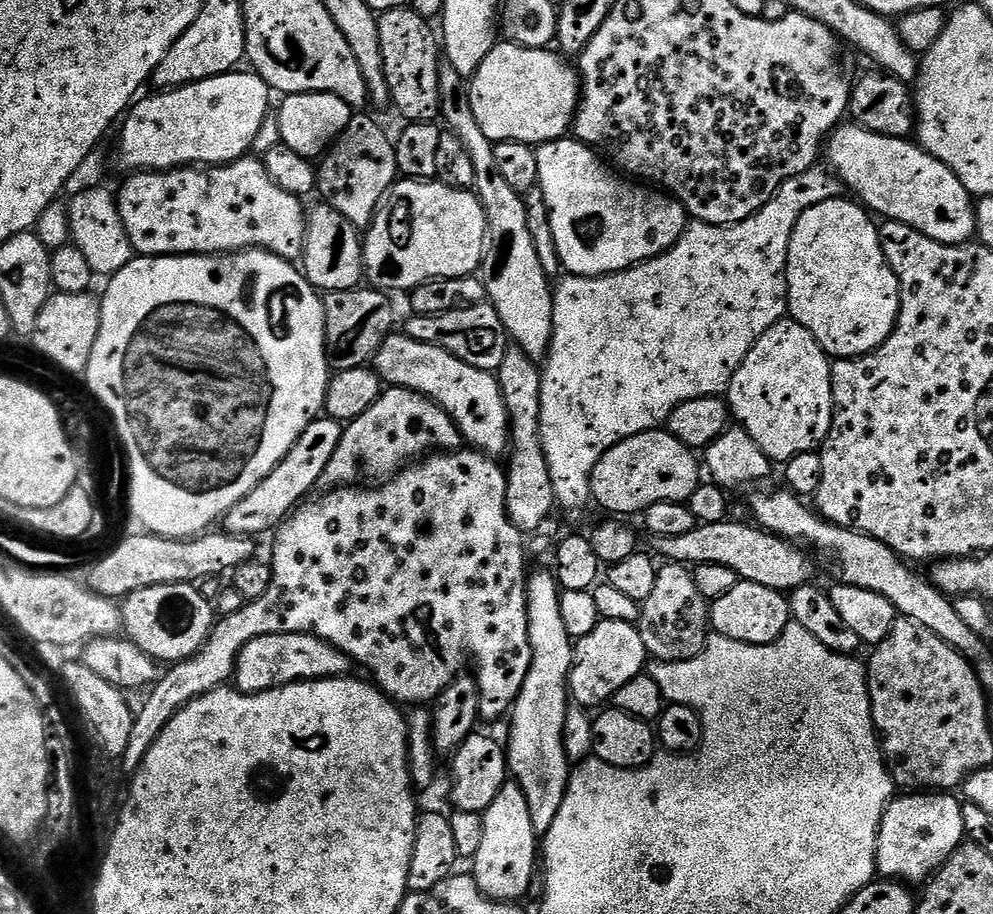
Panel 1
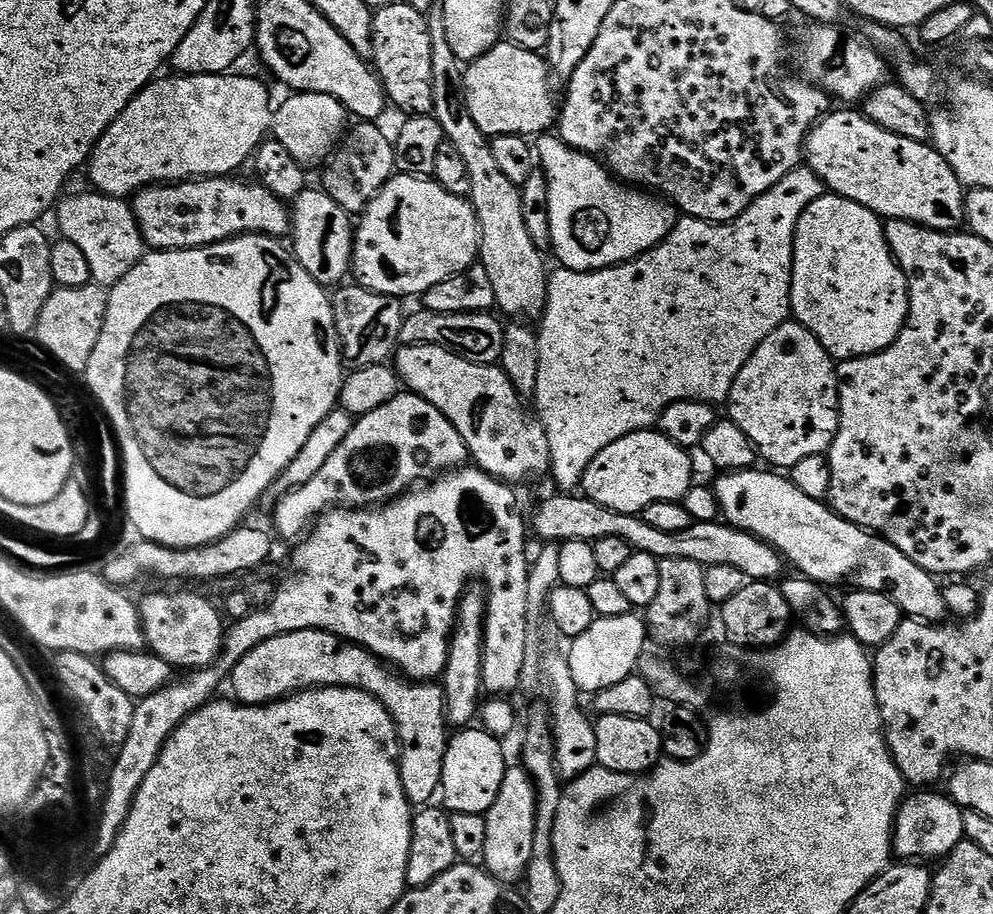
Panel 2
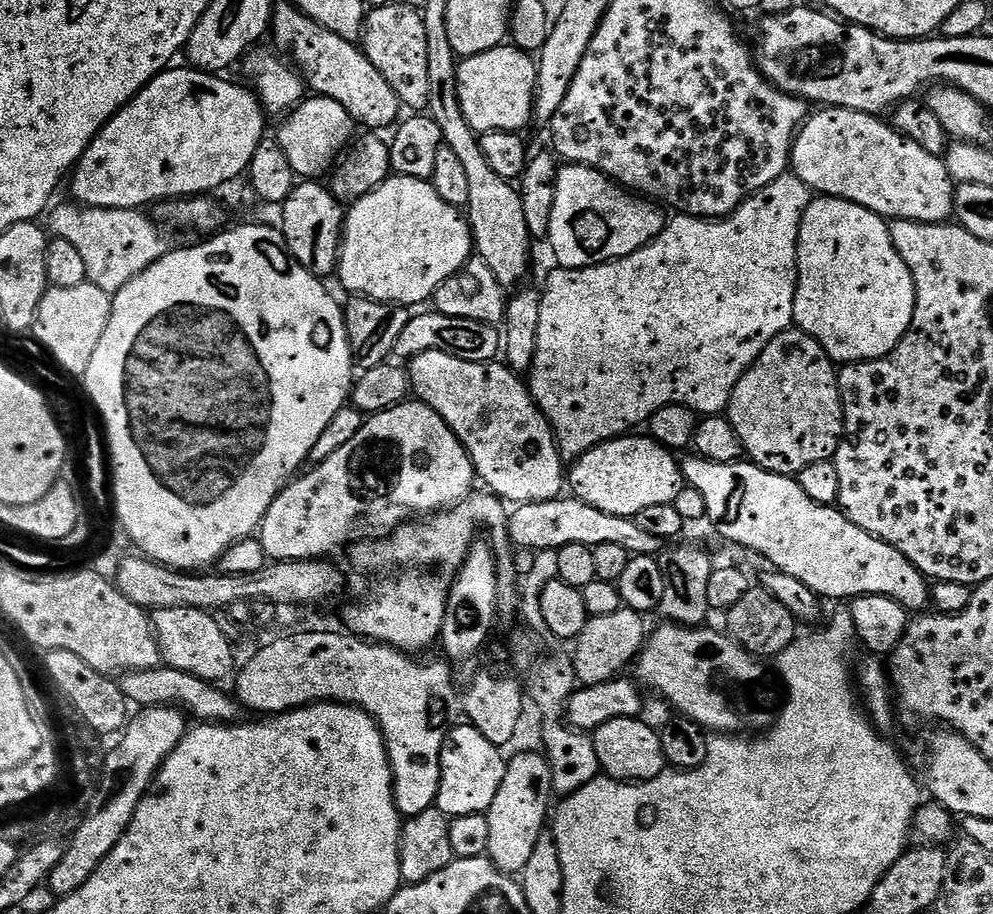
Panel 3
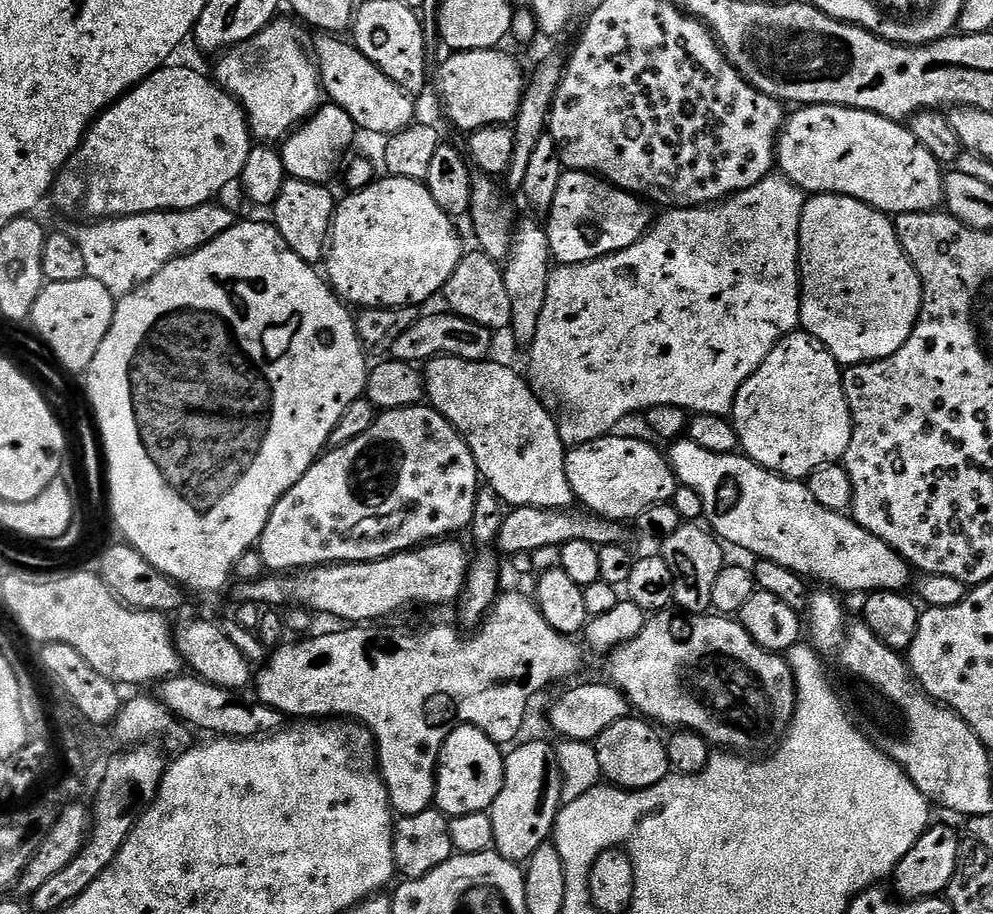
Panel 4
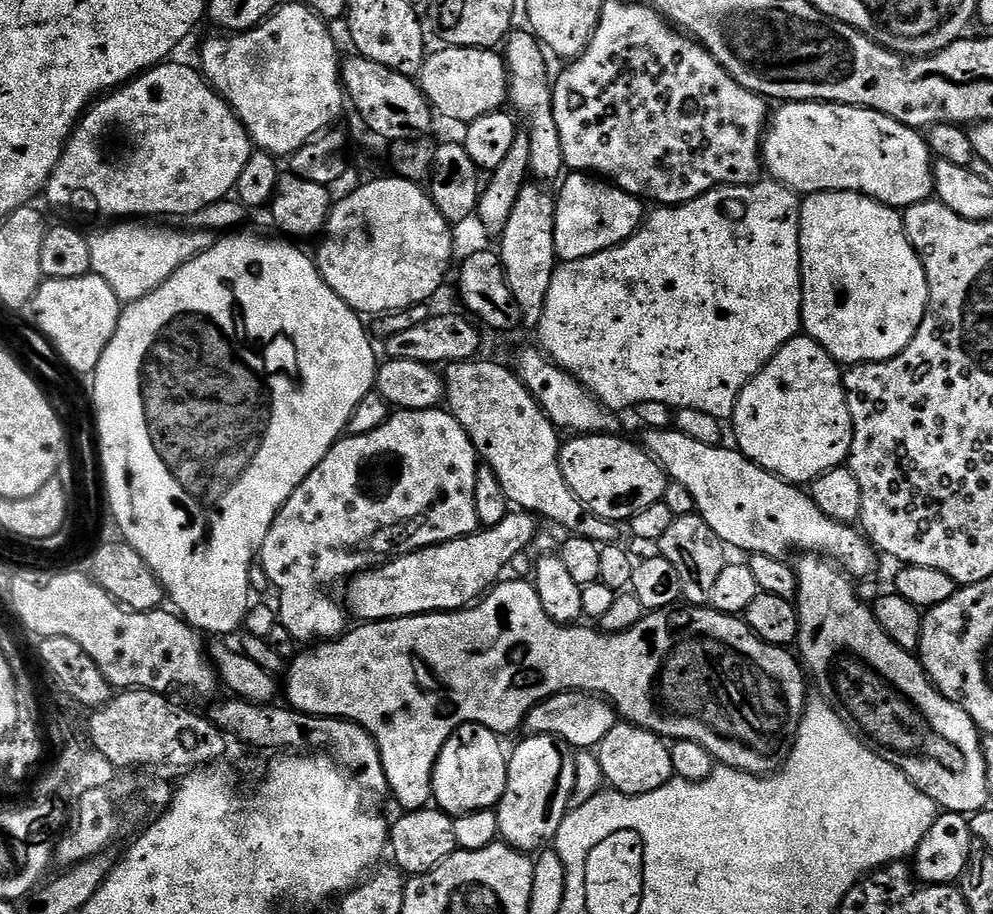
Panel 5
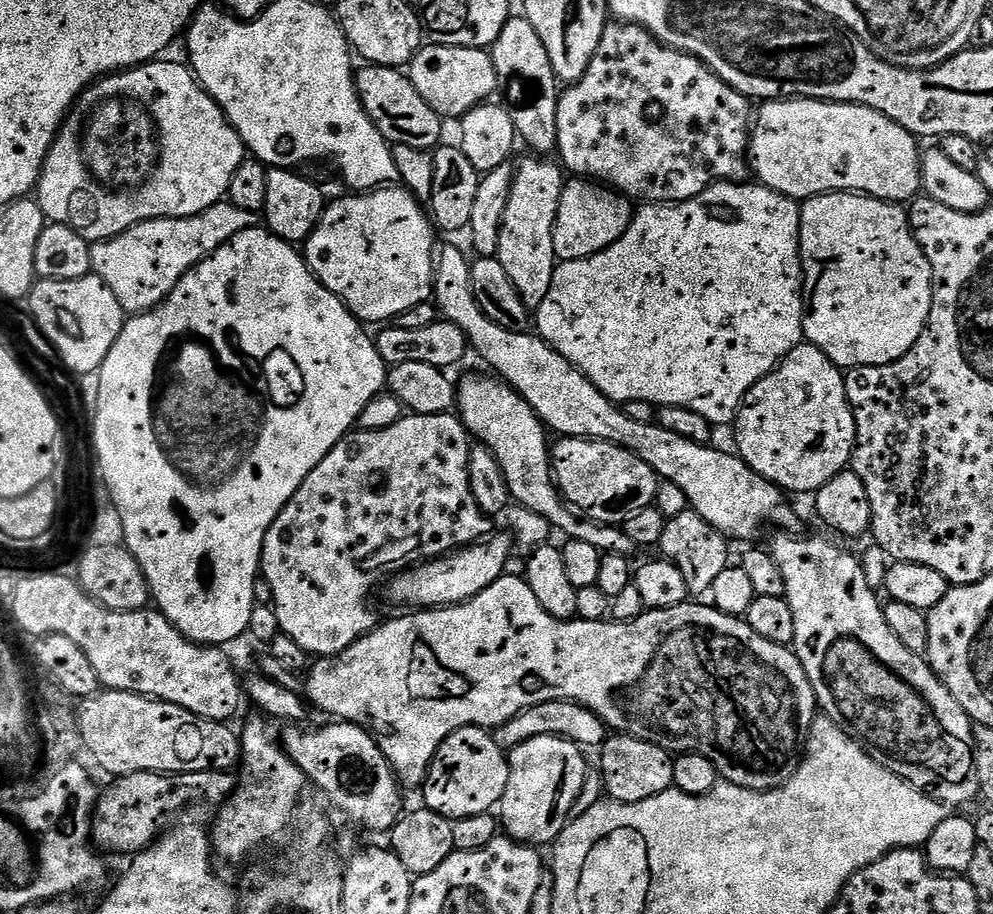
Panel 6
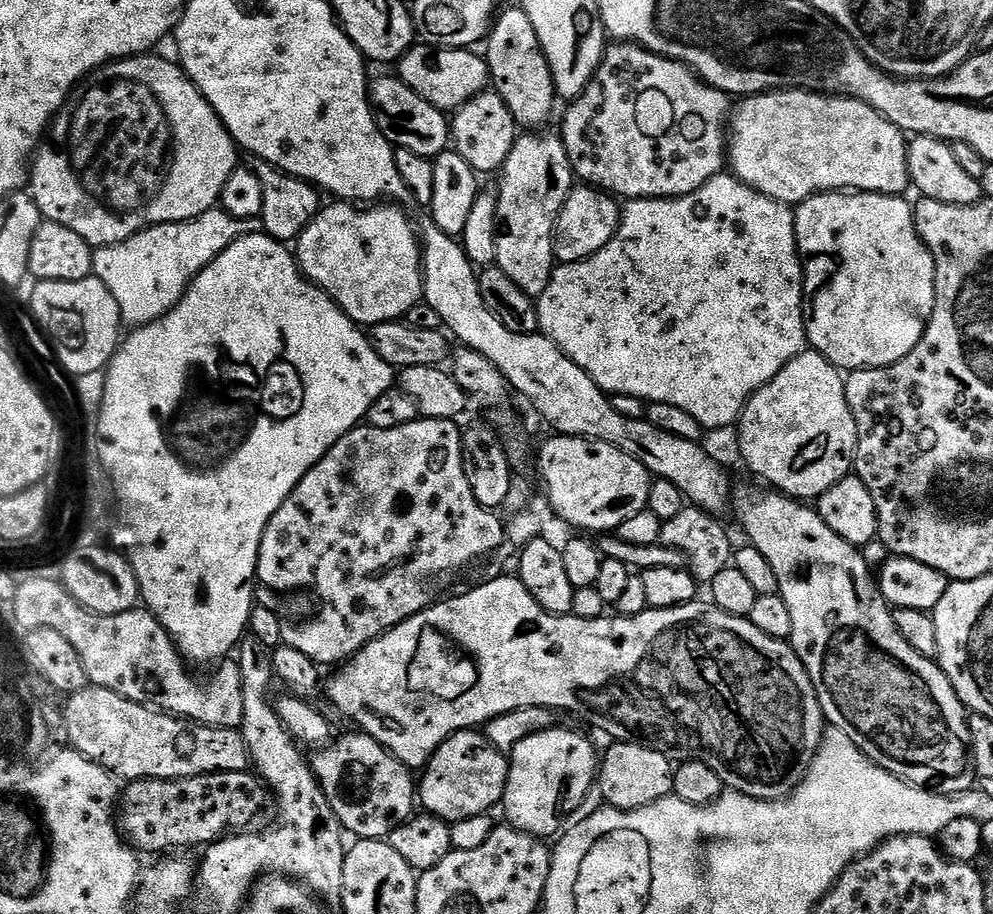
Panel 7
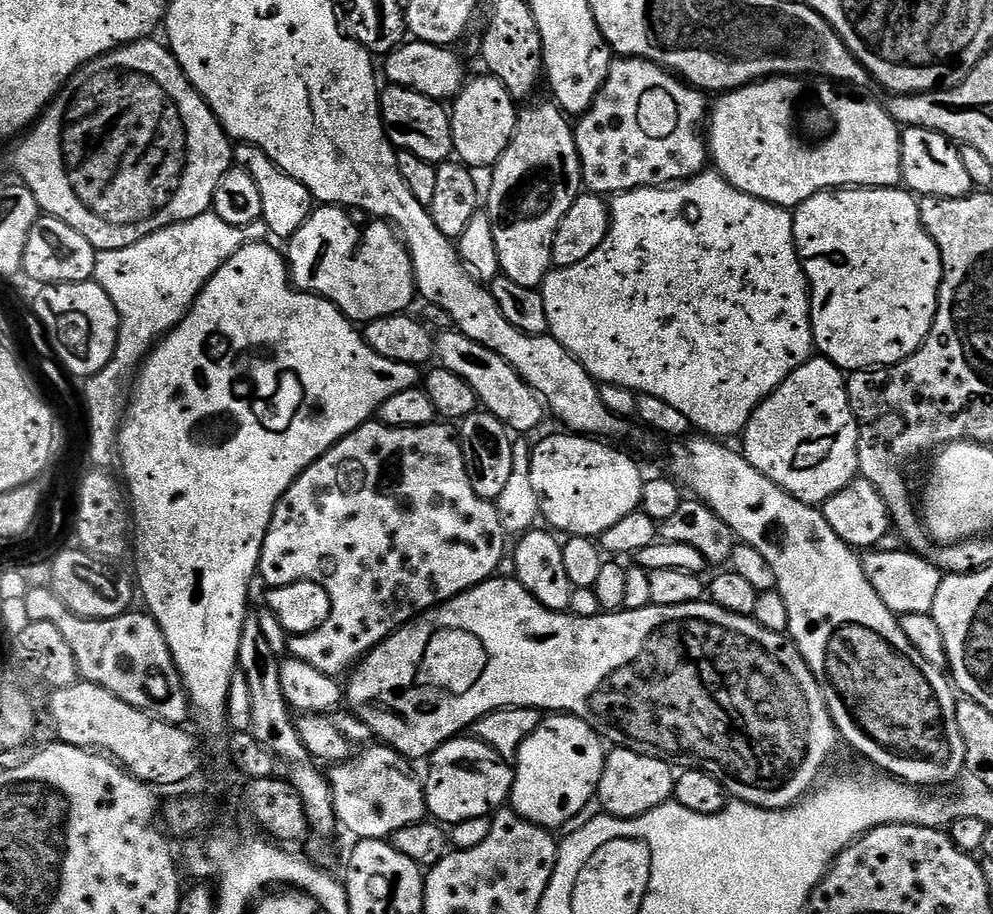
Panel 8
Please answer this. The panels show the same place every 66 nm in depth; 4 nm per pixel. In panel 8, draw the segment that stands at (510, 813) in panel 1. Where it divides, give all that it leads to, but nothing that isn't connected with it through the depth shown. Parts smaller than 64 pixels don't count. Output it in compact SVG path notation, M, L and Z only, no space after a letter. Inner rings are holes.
M552 714L522 742L514 757L511 811L540 828L559 830L595 797L602 778L606 744L585 720Z

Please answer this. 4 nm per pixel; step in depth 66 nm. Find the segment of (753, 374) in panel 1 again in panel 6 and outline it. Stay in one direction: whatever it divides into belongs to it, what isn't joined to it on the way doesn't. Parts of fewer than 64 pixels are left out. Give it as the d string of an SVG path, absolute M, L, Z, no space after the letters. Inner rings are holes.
M801 342L776 369L744 396L736 414L736 448L741 460L785 493L814 494L852 463L856 423L844 385L845 373L818 346Z

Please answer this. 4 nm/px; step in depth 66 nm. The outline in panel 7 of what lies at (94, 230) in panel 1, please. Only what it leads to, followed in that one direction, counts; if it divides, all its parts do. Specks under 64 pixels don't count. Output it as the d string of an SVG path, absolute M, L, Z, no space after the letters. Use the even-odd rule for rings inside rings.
M217 206L206 210L198 218L173 224L155 224L142 230L126 242L98 248L92 254L92 270L114 294L118 302L120 319L125 325L139 326L162 318L184 296L192 279L200 273L222 250L226 250L238 238L255 232L264 232L264 221L239 220Z

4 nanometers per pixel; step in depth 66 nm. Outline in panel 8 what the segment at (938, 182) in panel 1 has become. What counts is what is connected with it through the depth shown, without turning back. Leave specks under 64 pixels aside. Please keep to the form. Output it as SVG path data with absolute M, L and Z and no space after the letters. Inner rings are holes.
M773 76L766 80L758 80L744 88L734 88L723 93L716 105L711 105L710 119L706 124L706 143L711 163L722 179L730 182L738 190L750 194L759 200L765 200L779 208L794 210L802 202L806 202L815 192L839 190L842 188L895 188L902 180L902 146L900 145L901 125L897 124L883 103L876 100L859 100L851 96L851 91L841 90L833 81L823 78L801 78L798 76Z

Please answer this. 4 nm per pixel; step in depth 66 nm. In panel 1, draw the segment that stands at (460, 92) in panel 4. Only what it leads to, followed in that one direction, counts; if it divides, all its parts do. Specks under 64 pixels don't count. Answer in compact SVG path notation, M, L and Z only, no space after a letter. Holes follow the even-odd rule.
M500 42L486 54L468 86L474 118L478 118L478 126L482 126L482 134L486 134L486 138L494 142L509 140L539 146L551 140L563 140L569 135L576 109L580 107L582 81L577 69L573 65L571 68L563 55L553 52L548 48L523 48L521 44Z

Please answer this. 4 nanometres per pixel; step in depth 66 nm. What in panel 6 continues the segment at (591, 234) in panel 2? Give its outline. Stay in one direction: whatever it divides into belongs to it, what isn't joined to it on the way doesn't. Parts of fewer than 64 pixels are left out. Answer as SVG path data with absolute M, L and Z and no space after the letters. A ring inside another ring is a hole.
M572 178L565 183L554 225L554 250L557 261L584 260L606 250L630 226L634 204L629 197L588 178Z

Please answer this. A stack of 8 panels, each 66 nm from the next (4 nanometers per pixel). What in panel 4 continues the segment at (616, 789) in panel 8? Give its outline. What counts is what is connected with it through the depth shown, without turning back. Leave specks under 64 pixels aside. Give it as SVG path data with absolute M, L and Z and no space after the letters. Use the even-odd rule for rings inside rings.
M629 718L614 722L595 740L603 779L609 785L637 792L643 788L662 782L670 774L668 766L668 746L665 737L655 732L649 721L643 718ZM636 719L636 720L635 720ZM653 728L653 729L652 729Z

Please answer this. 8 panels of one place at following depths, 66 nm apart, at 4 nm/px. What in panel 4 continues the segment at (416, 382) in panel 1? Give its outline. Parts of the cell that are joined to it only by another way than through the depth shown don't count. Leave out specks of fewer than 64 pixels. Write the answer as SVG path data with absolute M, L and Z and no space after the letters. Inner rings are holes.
M438 356L435 360L427 361L422 372L427 403L455 426L474 454L476 469L483 483L505 505L512 508L571 509L574 497L564 469L566 445L560 437L557 417L544 409L545 401L537 395L525 377L523 380L514 369L504 364L491 364L490 361L488 358L464 360L461 356Z

